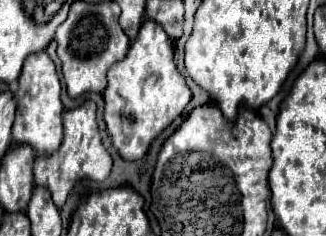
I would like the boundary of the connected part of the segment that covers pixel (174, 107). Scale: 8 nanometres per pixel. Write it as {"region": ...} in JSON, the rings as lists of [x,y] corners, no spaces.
{"region":[[[145,19],[141,23],[141,31],[137,35],[137,39],[133,41],[133,45],[129,47],[125,59],[121,59],[119,63],[115,63],[109,71],[107,71],[107,89],[103,91],[103,99],[105,99],[105,123],[107,123],[107,131],[111,137],[113,147],[119,151],[119,155],[127,161],[137,161],[141,159],[151,141],[165,129],[169,127],[187,107],[187,103],[191,101],[191,91],[185,83],[185,77],[177,71],[175,61],[173,61],[173,41],[165,35],[163,27],[155,21]]]}

